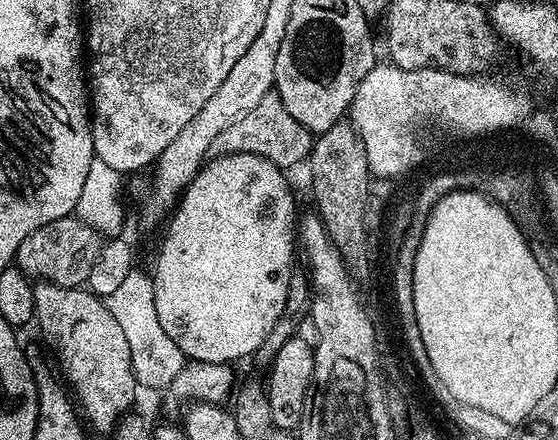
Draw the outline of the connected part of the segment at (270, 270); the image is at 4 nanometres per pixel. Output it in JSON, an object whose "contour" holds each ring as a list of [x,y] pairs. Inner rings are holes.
{"contour":[[[235,153],[234,155],[219,155],[210,158],[202,167],[201,172],[186,187],[184,194],[176,204],[169,228],[165,231],[165,240],[161,243],[161,252],[157,255],[157,272],[152,272],[154,287],[155,310],[158,313],[162,329],[175,341],[182,350],[186,360],[195,362],[215,362],[236,364],[236,359],[256,356],[259,345],[271,333],[275,321],[283,313],[283,305],[287,301],[289,278],[295,274],[293,267],[293,251],[295,255],[295,214],[293,215],[293,191],[285,180],[286,172],[258,155],[251,153]]]}

